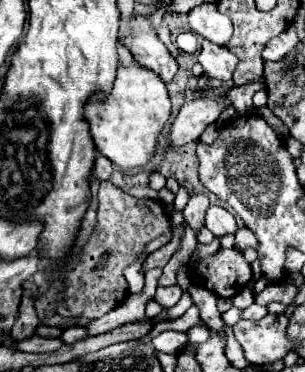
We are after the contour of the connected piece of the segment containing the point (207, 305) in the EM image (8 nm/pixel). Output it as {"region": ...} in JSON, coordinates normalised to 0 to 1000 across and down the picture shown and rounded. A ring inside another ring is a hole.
{"region":[[[620,769],[613,785],[620,785],[633,817],[652,828],[659,860],[692,887],[718,887],[725,898],[738,898],[738,866],[725,860],[725,844],[711,833],[711,796],[672,774],[652,774],[652,769]]]}

